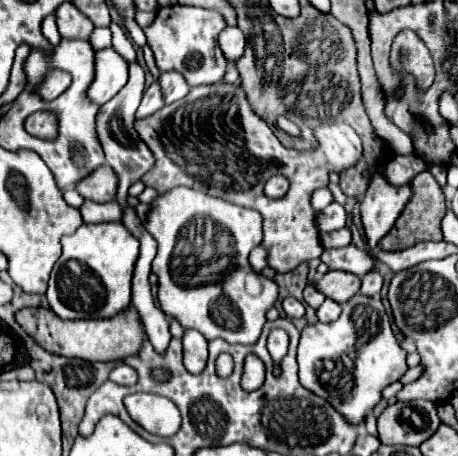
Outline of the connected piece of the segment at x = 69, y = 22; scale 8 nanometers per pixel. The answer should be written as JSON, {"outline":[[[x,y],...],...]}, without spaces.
{"outline":[[[64,2],[62,6],[58,6],[56,24],[62,38],[80,38],[80,40],[86,40],[94,28],[92,22],[84,18],[70,2]]]}

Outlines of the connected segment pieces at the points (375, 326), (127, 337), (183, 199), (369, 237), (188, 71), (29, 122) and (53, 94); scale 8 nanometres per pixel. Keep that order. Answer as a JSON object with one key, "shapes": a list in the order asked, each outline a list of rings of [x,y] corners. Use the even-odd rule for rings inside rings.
{"shapes":[[[[354,294],[338,320],[306,326],[298,344],[300,384],[328,400],[346,420],[362,424],[364,416],[380,402],[384,386],[396,382],[406,368],[406,352],[394,338],[390,318],[376,296]]],[[[130,306],[120,316],[110,320],[60,320],[50,308],[22,308],[14,314],[16,322],[28,336],[32,336],[46,352],[56,352],[58,356],[92,360],[92,362],[108,362],[122,360],[138,352],[142,340],[146,338],[142,324],[138,320],[138,312]]],[[[184,186],[172,188],[166,194],[156,196],[152,204],[140,204],[136,208],[144,228],[154,236],[158,242],[158,254],[152,262],[152,272],[158,276],[158,300],[166,316],[174,316],[180,320],[184,328],[194,328],[204,334],[206,340],[224,338],[230,344],[254,344],[262,332],[266,322],[266,310],[274,306],[278,298],[278,286],[274,280],[264,278],[255,272],[248,264],[248,254],[254,246],[262,242],[262,216],[256,210],[248,210],[226,200],[212,198],[198,190],[190,190]],[[216,224],[226,232],[226,242],[216,240]],[[202,258],[210,258],[206,262],[214,264],[214,270],[208,276],[202,276]]],[[[382,174],[372,180],[370,188],[366,190],[366,196],[360,202],[366,242],[372,250],[376,250],[380,238],[390,232],[390,228],[394,226],[410,198],[412,198],[410,182],[394,186]]],[[[176,4],[176,6],[160,8],[156,12],[154,22],[144,28],[144,34],[148,38],[148,46],[154,52],[158,70],[162,72],[176,70],[194,88],[202,84],[216,84],[222,82],[224,78],[228,60],[224,60],[224,54],[218,46],[218,34],[224,30],[224,26],[226,24],[222,16],[214,10]]],[[[34,112],[32,116],[26,118],[26,124],[24,124],[26,132],[36,136],[36,138],[42,138],[42,140],[54,140],[58,136],[58,116],[56,112]]],[[[48,70],[36,91],[44,100],[51,101],[62,94],[70,86],[71,81],[72,77],[68,72]]]]}

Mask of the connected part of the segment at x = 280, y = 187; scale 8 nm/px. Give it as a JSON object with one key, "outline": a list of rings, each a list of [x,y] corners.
{"outline":[[[272,176],[266,186],[264,186],[264,194],[268,198],[280,198],[288,192],[288,180],[284,176]]]}

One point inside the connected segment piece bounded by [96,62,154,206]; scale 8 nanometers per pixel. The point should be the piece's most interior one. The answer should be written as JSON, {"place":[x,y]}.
{"place":[129,157]}

